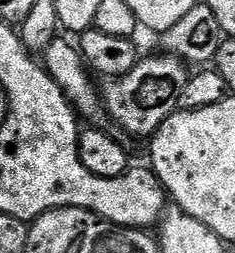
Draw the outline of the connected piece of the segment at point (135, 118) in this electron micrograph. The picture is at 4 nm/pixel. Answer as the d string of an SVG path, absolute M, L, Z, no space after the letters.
M157 53L151 59L143 58L127 75L105 78L100 85L102 103L124 130L138 137L150 137L160 125L179 108L178 103L192 74L186 60L177 55Z

